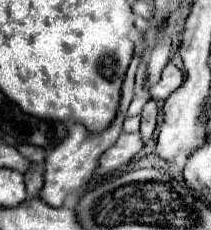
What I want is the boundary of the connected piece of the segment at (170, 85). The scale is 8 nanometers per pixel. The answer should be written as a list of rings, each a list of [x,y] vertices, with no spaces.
[[[167,64],[165,70],[163,70],[163,74],[161,74],[161,80],[155,86],[151,86],[153,100],[165,100],[165,98],[169,98],[169,94],[175,92],[183,84],[183,80],[185,80],[183,72],[175,64]]]

